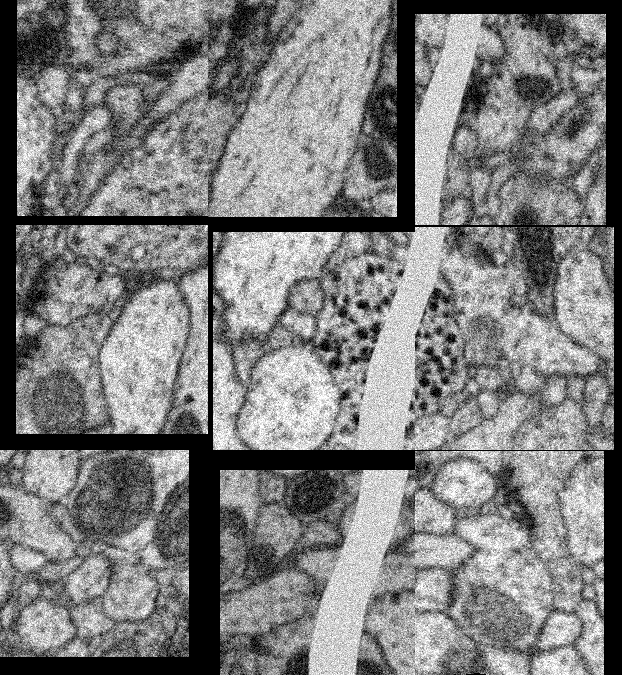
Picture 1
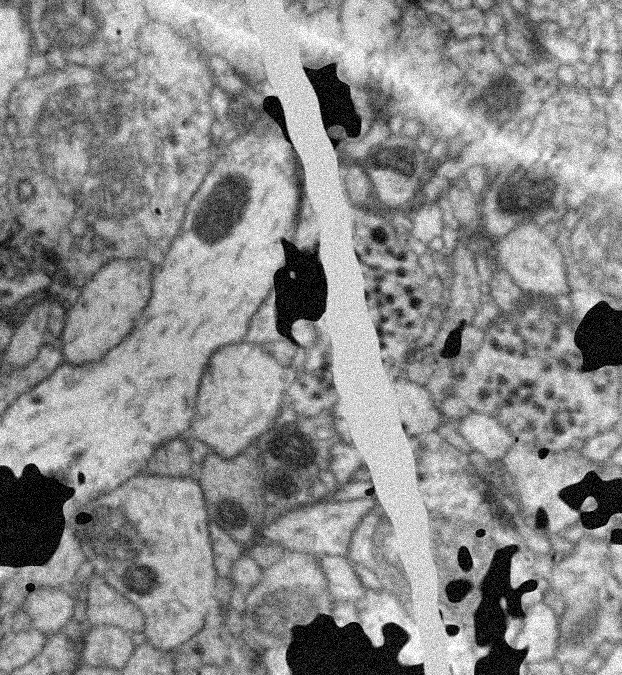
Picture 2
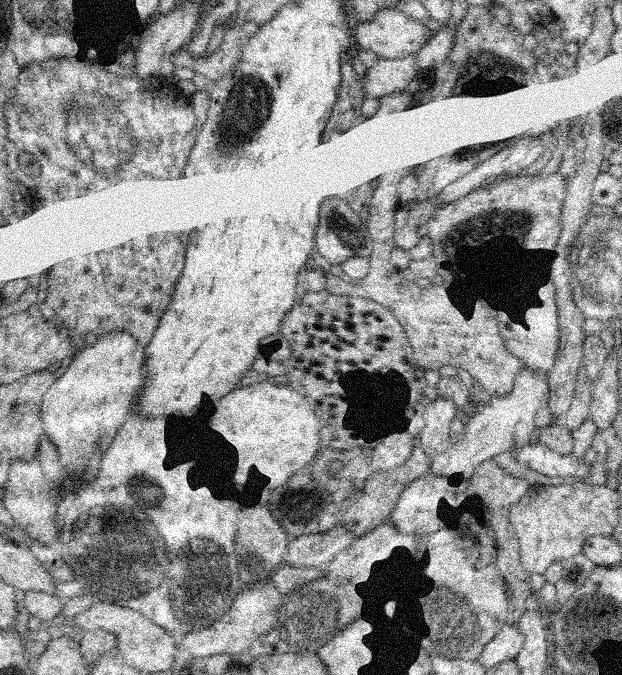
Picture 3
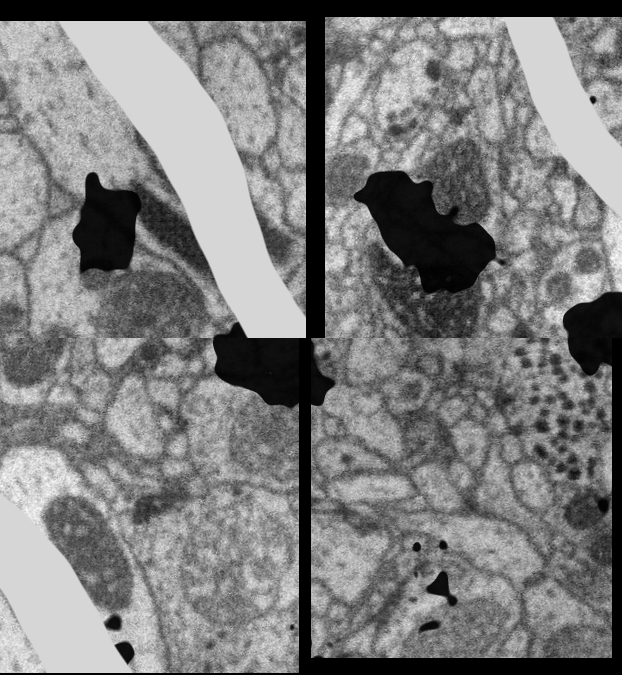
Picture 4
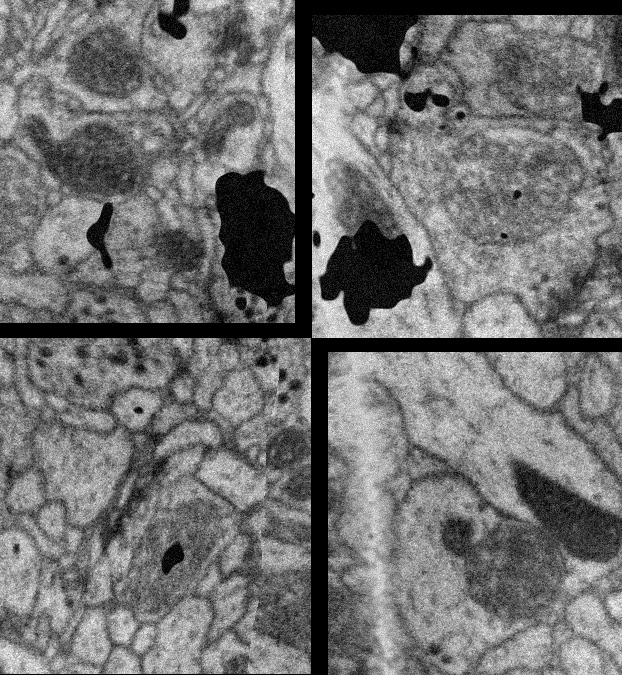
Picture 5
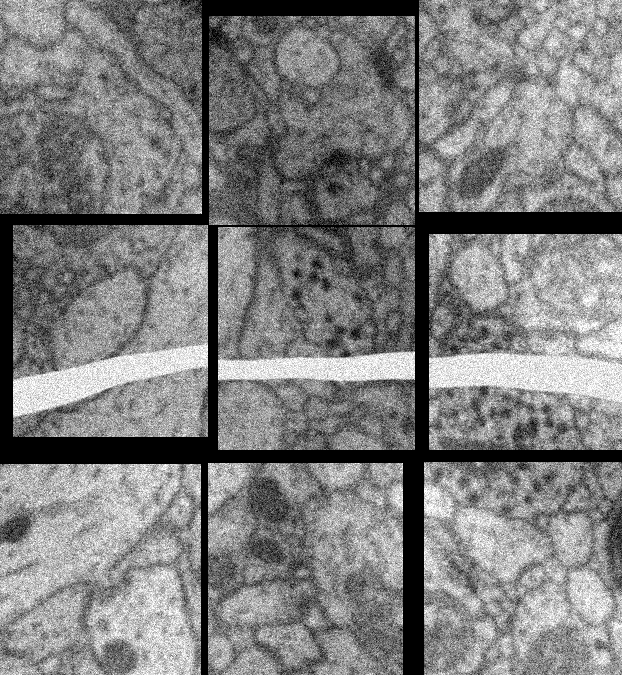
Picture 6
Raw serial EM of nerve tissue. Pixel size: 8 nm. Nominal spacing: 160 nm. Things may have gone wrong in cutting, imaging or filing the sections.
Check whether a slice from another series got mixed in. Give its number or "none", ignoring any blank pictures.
none

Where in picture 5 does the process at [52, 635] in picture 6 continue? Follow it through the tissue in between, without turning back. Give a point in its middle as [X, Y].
[585, 615]

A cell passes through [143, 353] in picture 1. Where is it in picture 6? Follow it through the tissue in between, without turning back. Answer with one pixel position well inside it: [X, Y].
[99, 321]

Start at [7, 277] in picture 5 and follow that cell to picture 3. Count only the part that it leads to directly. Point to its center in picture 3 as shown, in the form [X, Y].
[501, 426]

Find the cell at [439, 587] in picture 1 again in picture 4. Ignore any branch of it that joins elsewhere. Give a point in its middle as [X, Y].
[515, 650]

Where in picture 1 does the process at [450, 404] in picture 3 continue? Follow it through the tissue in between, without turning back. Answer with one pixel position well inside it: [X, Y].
[470, 415]

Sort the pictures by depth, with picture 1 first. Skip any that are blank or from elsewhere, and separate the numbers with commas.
1, 3, 4, 5, 2, 6

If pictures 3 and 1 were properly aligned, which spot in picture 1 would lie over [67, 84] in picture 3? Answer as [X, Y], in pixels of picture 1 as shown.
[123, 81]

